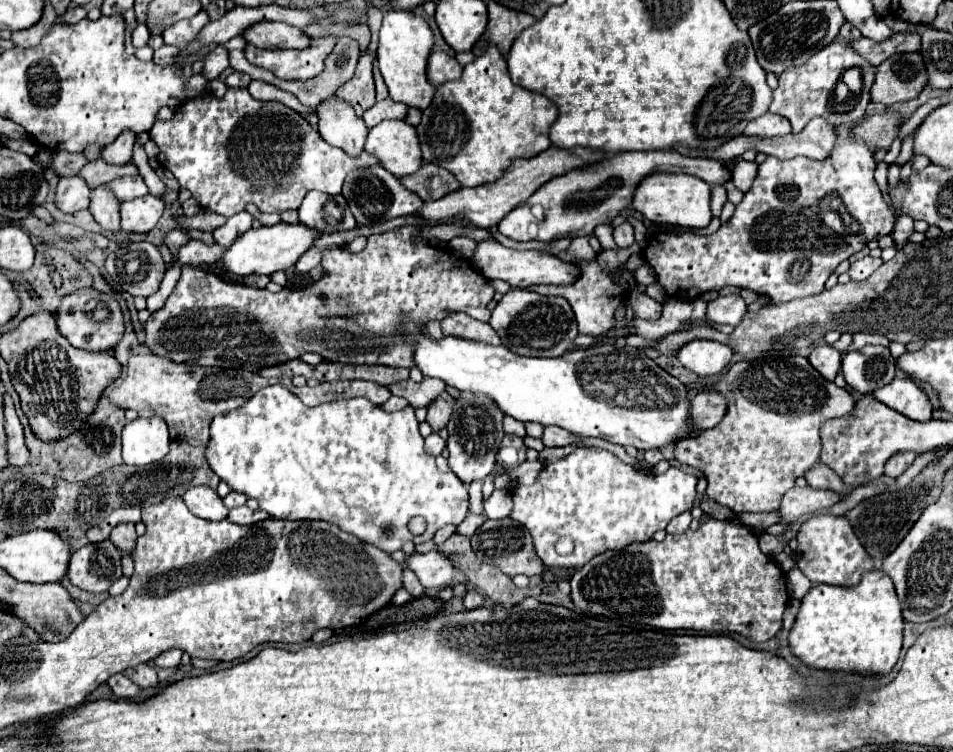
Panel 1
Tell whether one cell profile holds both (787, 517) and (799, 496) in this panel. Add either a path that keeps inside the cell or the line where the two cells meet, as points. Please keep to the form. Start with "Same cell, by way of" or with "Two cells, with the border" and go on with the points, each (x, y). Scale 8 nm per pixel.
Same cell, by way of (796, 508)

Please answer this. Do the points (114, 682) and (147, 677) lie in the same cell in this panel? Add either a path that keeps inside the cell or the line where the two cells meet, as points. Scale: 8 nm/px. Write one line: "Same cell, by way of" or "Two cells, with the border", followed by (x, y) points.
Two cells, with the border (124, 672), (126, 677), (131, 679), (134, 683), (136, 683), (138, 687), (141, 687), (141, 690)

